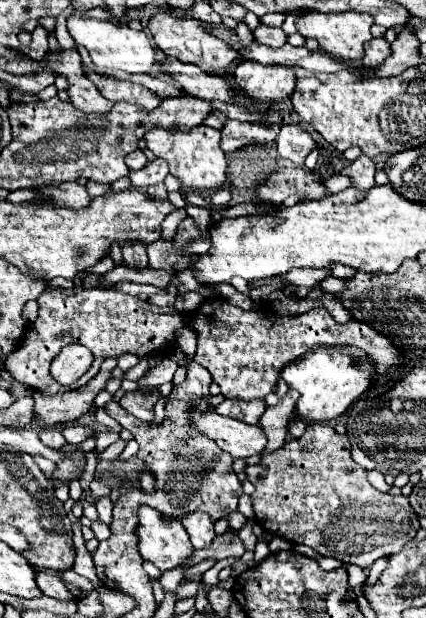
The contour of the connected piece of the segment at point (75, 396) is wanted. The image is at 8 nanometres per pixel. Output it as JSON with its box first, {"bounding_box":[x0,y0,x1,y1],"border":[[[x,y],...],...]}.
{"bounding_box":[33,359,117,427],"border":[[[105,359],[101,371],[81,389],[73,389],[63,395],[45,395],[33,393],[37,421],[43,427],[61,427],[65,421],[75,421],[85,415],[97,397],[105,389],[105,383],[111,379],[111,371],[117,367],[117,359]]]}

